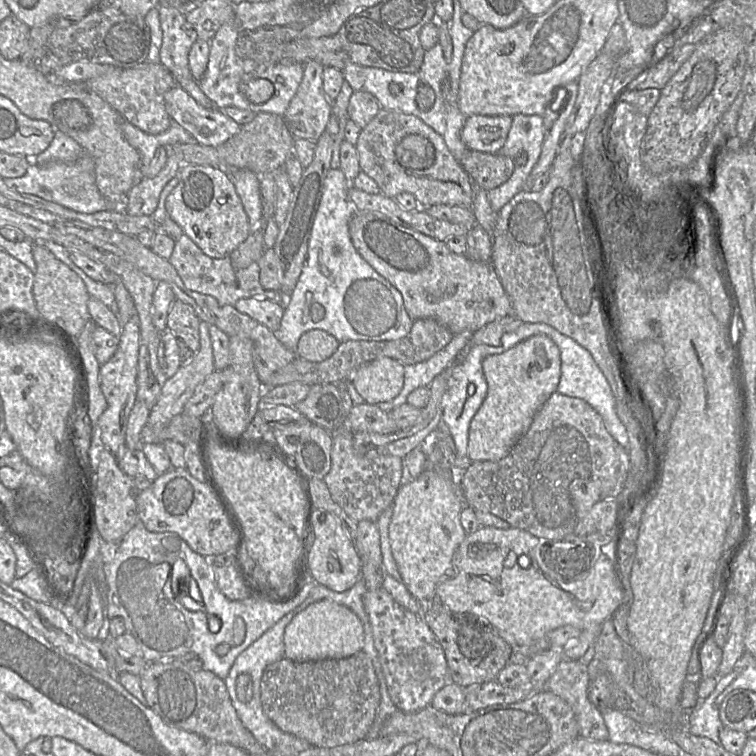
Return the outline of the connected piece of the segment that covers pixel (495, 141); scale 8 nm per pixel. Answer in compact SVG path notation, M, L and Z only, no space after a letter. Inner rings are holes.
M469 116L462 127L461 139L469 150L497 154L505 145L511 126L510 116Z

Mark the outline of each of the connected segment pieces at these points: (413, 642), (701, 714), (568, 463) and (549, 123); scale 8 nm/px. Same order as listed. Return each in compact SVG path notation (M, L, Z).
M383 587L366 590L363 604L391 700L406 713L430 705L435 694L450 682L444 650L436 636L420 614L400 606Z
M734 669L727 675L720 677L713 692L701 700L689 716L688 730L690 733L711 739L716 744L721 744L719 732L724 727L719 717L719 706L715 704L716 698L739 675L739 669Z
M556 391L538 410L527 432L518 440L506 457L497 461L472 461L461 479L461 489L466 506L470 506L474 510L491 513L508 522L511 527L527 531L539 539L562 540L567 535L574 533L578 523L589 513L595 503L605 499L618 500L620 498L623 494L628 468L629 457L626 449L617 443L607 431L600 414L584 400L566 396Z
M577 81L566 83L556 90L548 104L542 116L544 125L542 152L528 177L527 187L529 190L531 190L535 179L542 173L549 171L552 166L554 158L558 153L558 145L566 123L574 108L577 94Z

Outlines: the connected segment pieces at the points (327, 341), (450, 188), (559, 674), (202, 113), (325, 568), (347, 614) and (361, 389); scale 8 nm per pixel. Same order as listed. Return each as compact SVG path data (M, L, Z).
M313 329L300 337L296 357L310 362L322 362L334 354L339 344L340 342L325 330Z
M381 109L372 121L361 130L356 150L361 171L376 182L380 193L393 199L400 193L410 193L422 208L433 205L449 205L472 209L473 180L454 158L444 139L418 117Z
M562 659L545 683L545 689L562 698L573 710L579 736L588 740L609 740L601 711L589 699L588 667L578 660Z
M180 86L166 91L163 99L170 118L201 145L219 146L242 128L221 110L201 106Z
M316 508L312 515L314 542L308 556L311 579L333 591L344 592L360 578L360 557L340 521L330 512Z
M323 599L308 605L292 619L284 632L284 645L284 658L296 662L347 658L363 649L363 625L348 607Z
M379 357L361 366L351 381L366 404L378 405L394 399L402 390L405 365L390 357Z

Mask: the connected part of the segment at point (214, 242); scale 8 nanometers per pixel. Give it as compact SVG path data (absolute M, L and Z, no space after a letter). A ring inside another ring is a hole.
M185 164L175 177L178 184L165 202L167 214L206 255L229 256L253 230L229 176L215 167Z

